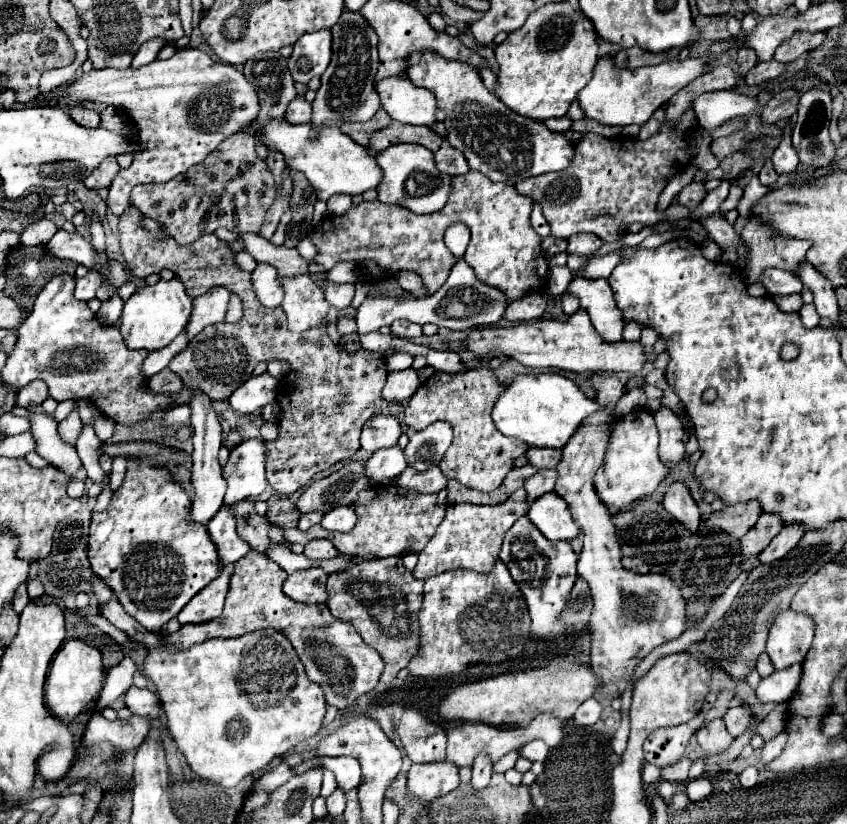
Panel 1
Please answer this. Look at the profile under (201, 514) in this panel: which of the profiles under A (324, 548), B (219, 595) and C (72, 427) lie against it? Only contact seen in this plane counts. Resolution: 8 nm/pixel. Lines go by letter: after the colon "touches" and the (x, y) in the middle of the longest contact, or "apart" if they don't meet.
A: apart
B: apart
C: apart

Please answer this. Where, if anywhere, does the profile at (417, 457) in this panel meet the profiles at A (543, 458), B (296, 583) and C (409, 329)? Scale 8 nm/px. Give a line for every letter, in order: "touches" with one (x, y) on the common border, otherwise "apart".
A: apart
B: apart
C: apart

